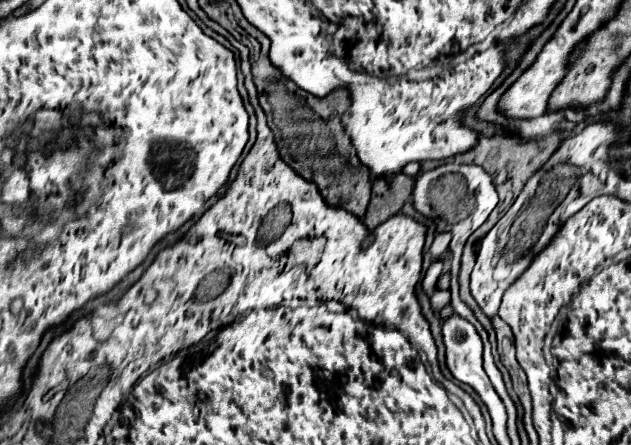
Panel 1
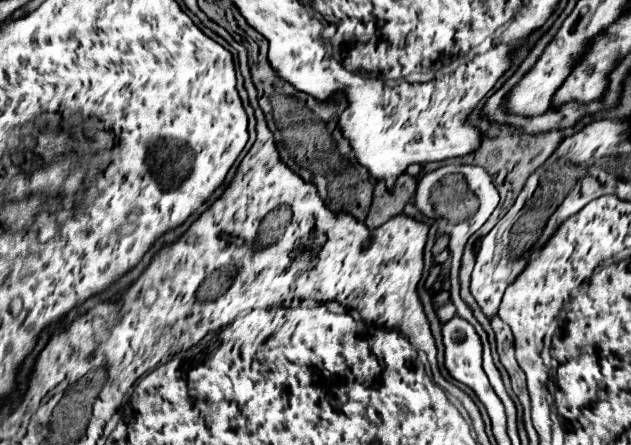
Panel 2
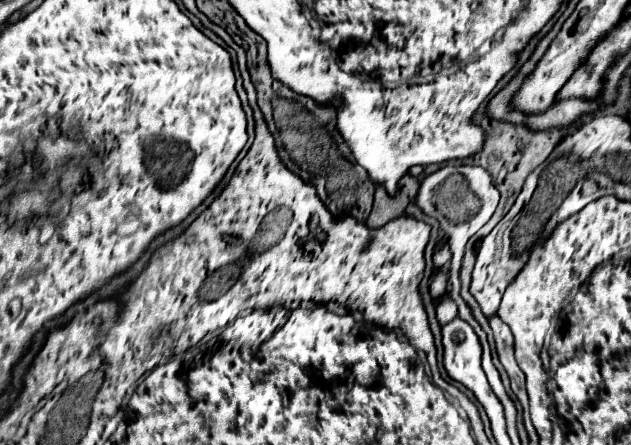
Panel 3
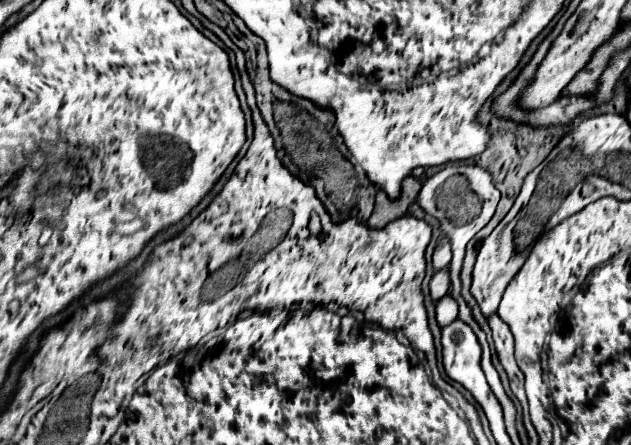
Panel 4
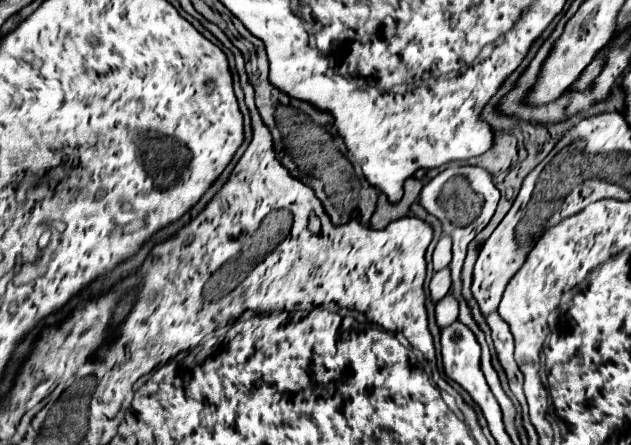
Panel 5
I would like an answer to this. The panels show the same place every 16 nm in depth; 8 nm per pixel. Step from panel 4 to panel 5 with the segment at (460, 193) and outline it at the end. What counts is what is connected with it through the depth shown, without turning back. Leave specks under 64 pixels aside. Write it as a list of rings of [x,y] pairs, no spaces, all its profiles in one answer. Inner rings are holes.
[[[450,166],[446,170],[442,170],[438,176],[434,176],[432,180],[428,180],[420,192],[420,196],[428,196],[428,214],[436,216],[442,224],[442,232],[448,234],[452,238],[452,262],[450,262],[450,272],[452,272],[452,294],[460,304],[460,316],[458,320],[464,324],[470,324],[472,332],[484,342],[484,332],[478,328],[478,324],[474,322],[468,304],[464,302],[464,298],[460,296],[460,270],[462,270],[462,260],[466,256],[466,246],[468,242],[488,224],[488,220],[492,218],[496,204],[500,200],[500,192],[496,190],[492,176],[480,168],[480,166]]]

